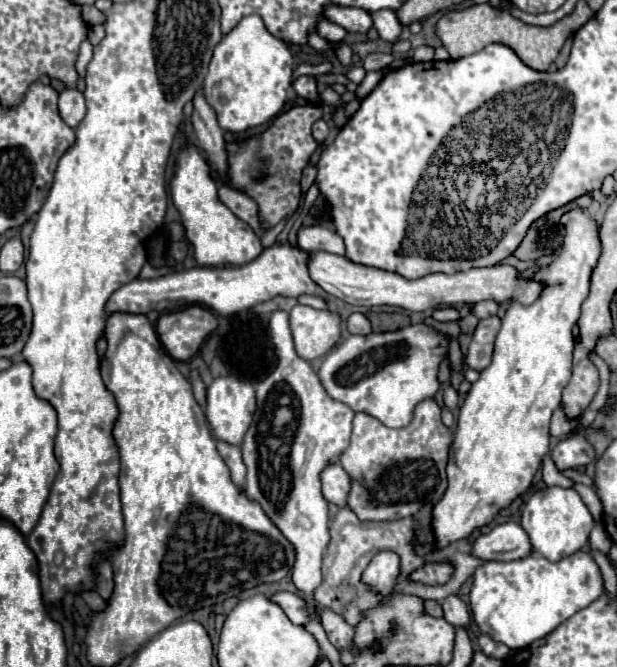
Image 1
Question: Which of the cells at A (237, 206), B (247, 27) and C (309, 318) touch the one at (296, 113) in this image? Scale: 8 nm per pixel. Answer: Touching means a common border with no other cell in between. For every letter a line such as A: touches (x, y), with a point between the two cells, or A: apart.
A: touches (251, 199)
B: touches (276, 115)
C: apart

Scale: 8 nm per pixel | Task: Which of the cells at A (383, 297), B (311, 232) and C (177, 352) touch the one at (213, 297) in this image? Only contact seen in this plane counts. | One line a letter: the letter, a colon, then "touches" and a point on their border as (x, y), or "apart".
A: touches (313, 279)
B: touches (303, 248)
C: touches (190, 305)

